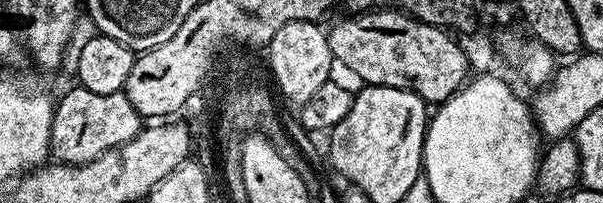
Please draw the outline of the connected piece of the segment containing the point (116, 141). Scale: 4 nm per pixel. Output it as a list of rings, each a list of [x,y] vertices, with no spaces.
[[[79,85],[72,92],[66,93],[60,102],[55,103],[48,149],[57,163],[81,166],[102,156],[102,152],[126,144],[141,129],[140,114],[124,93],[90,92],[85,86]]]

